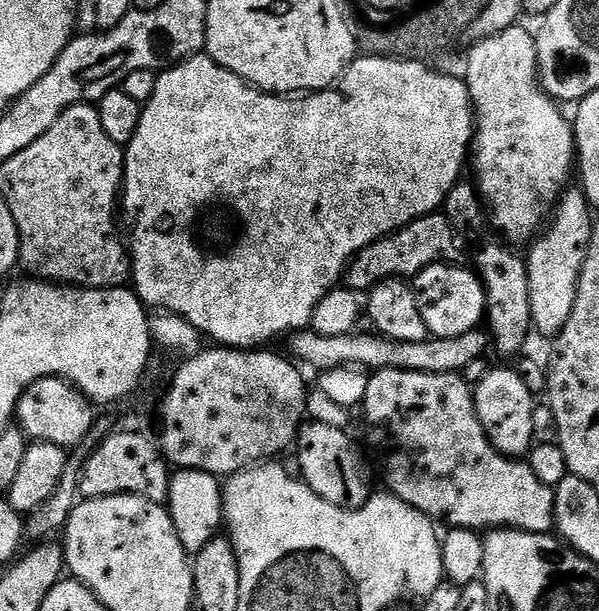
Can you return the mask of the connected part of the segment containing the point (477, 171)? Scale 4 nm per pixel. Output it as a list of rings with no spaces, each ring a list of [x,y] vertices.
[[[520,24],[512,25],[507,31],[499,31],[499,35],[482,37],[476,42],[477,46],[469,53],[469,62],[465,65],[463,80],[469,88],[469,97],[473,101],[473,112],[475,114],[475,132],[473,134],[473,144],[471,146],[471,169],[473,165],[473,177],[477,196],[481,198],[482,206],[487,214],[488,224],[494,225],[500,236],[504,238],[510,246],[522,247],[528,246],[542,232],[547,218],[552,214],[556,204],[561,199],[562,193],[570,188],[571,181],[569,176],[575,173],[575,129],[567,118],[561,114],[562,106],[554,101],[548,93],[541,87],[539,80],[539,70],[537,68],[537,38],[532,32],[521,29]]]

